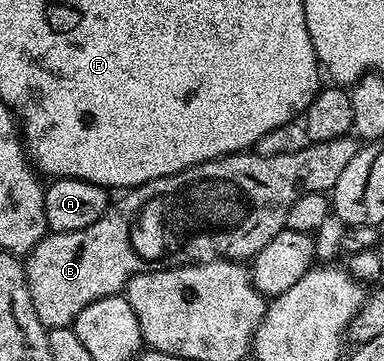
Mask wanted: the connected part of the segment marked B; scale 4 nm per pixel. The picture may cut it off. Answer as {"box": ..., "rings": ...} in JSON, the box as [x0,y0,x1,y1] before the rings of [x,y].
{"box":[23,134,358,329],"rings":[[[348,134],[343,137],[335,137],[335,141],[310,142],[309,146],[299,149],[299,153],[279,153],[279,157],[263,157],[256,153],[225,155],[221,159],[212,159],[206,163],[188,167],[187,170],[174,175],[152,179],[150,183],[145,183],[141,187],[126,190],[122,194],[125,196],[122,199],[114,198],[103,213],[103,217],[99,217],[99,221],[95,221],[95,225],[87,225],[87,229],[79,229],[75,233],[59,233],[58,231],[46,233],[23,259],[27,285],[31,293],[31,305],[35,307],[35,313],[39,313],[39,321],[43,321],[46,329],[68,327],[73,324],[75,317],[79,317],[79,313],[83,313],[83,309],[87,309],[87,305],[91,305],[91,301],[99,301],[108,295],[124,292],[130,277],[144,271],[160,271],[166,267],[183,267],[187,263],[206,263],[212,259],[252,260],[253,256],[263,249],[263,245],[267,245],[267,241],[271,241],[275,237],[275,233],[286,230],[287,213],[299,197],[303,197],[307,193],[332,192],[335,181],[339,181],[343,169],[351,161],[351,157],[355,157],[358,146],[358,140],[352,134]]]}

